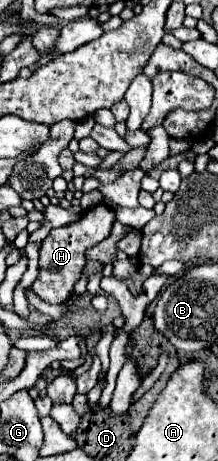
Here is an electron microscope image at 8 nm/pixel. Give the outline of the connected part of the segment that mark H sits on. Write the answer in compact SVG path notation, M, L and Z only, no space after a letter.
M91 207L77 221L53 229L41 243L41 255L39 255L41 271L37 281L33 283L33 291L47 303L63 303L71 295L73 285L83 271L83 251L107 239L113 221L115 221L115 213L109 207Z

